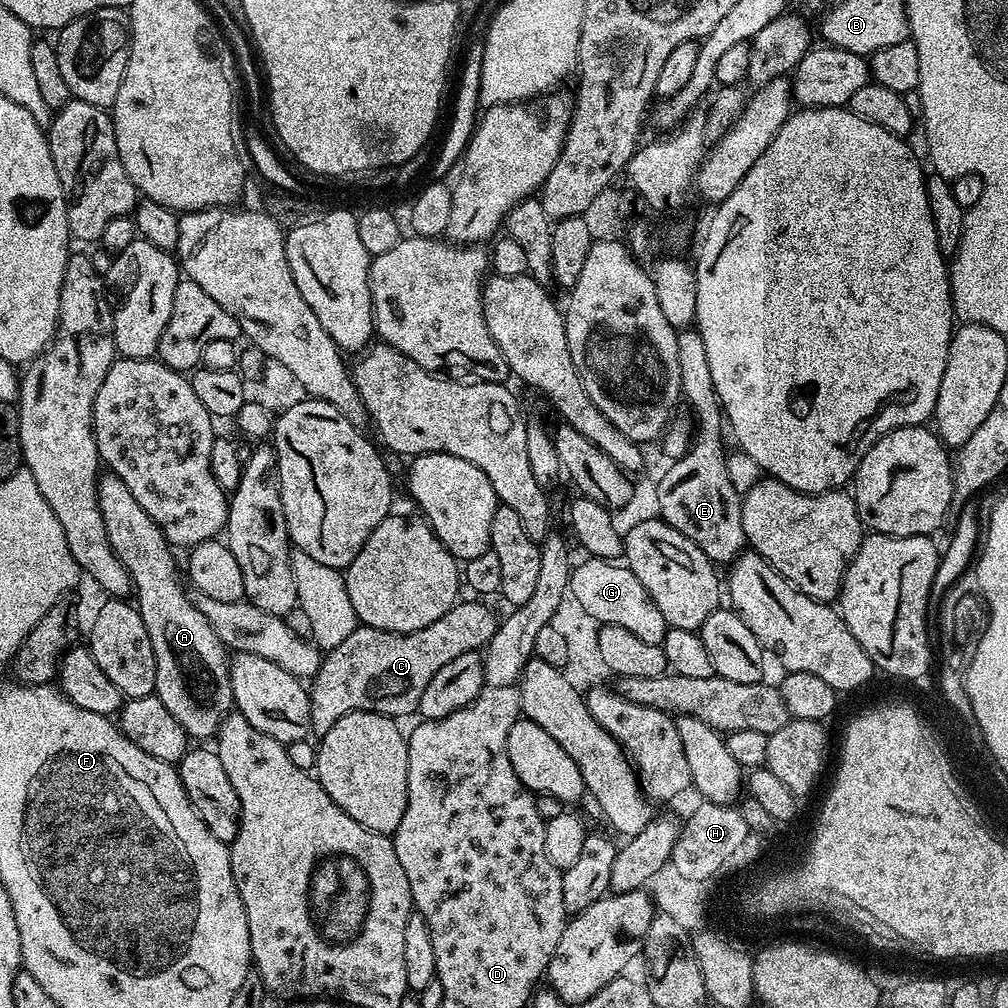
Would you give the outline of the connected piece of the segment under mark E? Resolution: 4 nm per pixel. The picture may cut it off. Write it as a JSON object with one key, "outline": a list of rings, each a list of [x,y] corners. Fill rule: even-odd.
{"outline":[[[677,331],[678,340],[678,364],[682,366],[682,386],[680,391],[683,399],[688,400],[696,420],[700,423],[700,433],[695,433],[694,439],[688,447],[688,452],[680,459],[673,459],[665,470],[664,477],[655,485],[658,490],[660,505],[659,519],[665,520],[678,534],[686,534],[702,554],[717,566],[731,565],[732,561],[745,551],[746,541],[742,530],[742,499],[741,493],[734,490],[734,482],[730,482],[730,474],[726,474],[726,447],[724,448],[724,436],[720,431],[725,431],[726,417],[720,407],[720,399],[714,390],[714,378],[710,378],[710,361],[706,359],[706,345],[703,344],[699,331]]]}

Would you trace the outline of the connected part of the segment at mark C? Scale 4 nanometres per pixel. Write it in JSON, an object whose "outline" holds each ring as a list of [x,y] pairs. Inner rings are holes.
{"outline":[[[468,598],[463,602],[457,602],[446,614],[442,614],[442,618],[438,618],[438,622],[430,622],[430,626],[426,626],[422,630],[414,630],[413,632],[387,632],[386,630],[378,630],[377,628],[366,628],[357,626],[344,641],[338,642],[332,649],[326,652],[326,655],[320,661],[320,669],[316,675],[311,677],[310,687],[308,688],[308,698],[310,700],[310,718],[312,724],[311,735],[319,738],[330,730],[330,726],[334,726],[334,722],[338,722],[338,718],[342,718],[351,712],[377,712],[383,716],[393,718],[401,718],[400,716],[408,716],[411,712],[415,713],[420,707],[420,699],[422,698],[422,690],[426,690],[426,685],[430,683],[430,678],[434,678],[434,674],[438,674],[438,670],[442,670],[442,666],[446,666],[446,662],[452,661],[453,658],[458,658],[458,654],[466,654],[467,652],[480,652],[488,643],[490,638],[494,638],[496,633],[496,625],[498,616],[495,616],[490,609],[487,608],[487,603],[481,602],[476,598]]]}

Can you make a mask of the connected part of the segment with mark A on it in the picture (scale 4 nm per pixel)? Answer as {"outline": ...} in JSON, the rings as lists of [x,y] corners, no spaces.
{"outline":[[[110,470],[105,471],[96,481],[96,501],[102,514],[102,522],[106,522],[106,535],[110,538],[110,546],[114,554],[118,554],[122,566],[126,566],[126,570],[132,576],[134,603],[140,609],[140,617],[142,622],[146,622],[146,630],[154,646],[156,659],[154,695],[162,702],[162,706],[166,706],[166,710],[170,710],[170,714],[174,714],[174,718],[178,718],[178,722],[182,722],[189,737],[196,739],[197,736],[200,739],[197,741],[207,741],[204,740],[207,736],[208,739],[215,737],[220,729],[220,723],[234,708],[228,669],[229,649],[224,647],[210,622],[202,618],[202,610],[194,606],[191,595],[187,591],[184,593],[184,588],[180,585],[180,576],[176,573],[176,560],[172,557],[173,545],[164,537],[154,518],[150,518],[150,514],[146,514],[146,510],[138,506],[138,501],[134,499],[134,494],[130,494],[126,482]]]}

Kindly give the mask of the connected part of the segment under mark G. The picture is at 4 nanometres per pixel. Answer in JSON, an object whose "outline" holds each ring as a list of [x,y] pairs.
{"outline":[[[584,558],[581,564],[579,561],[572,570],[570,596],[597,625],[622,626],[622,630],[638,634],[642,642],[663,645],[669,630],[666,618],[662,618],[658,606],[654,606],[654,598],[646,594],[642,582],[638,582],[623,563],[595,558]]]}

